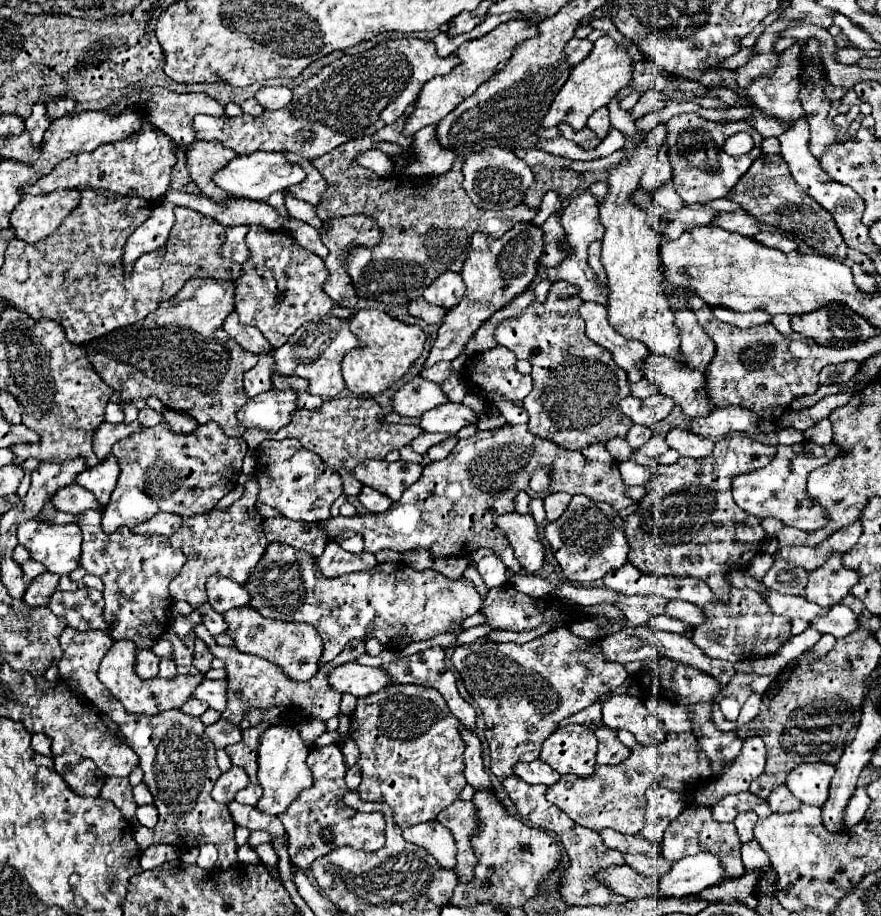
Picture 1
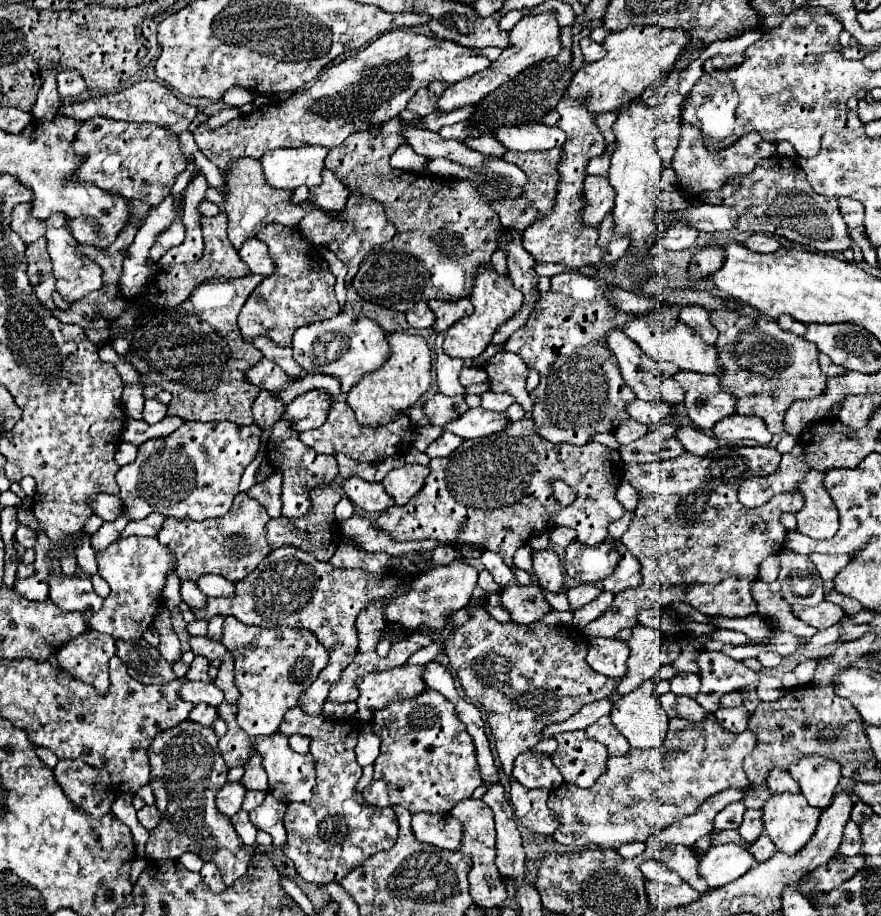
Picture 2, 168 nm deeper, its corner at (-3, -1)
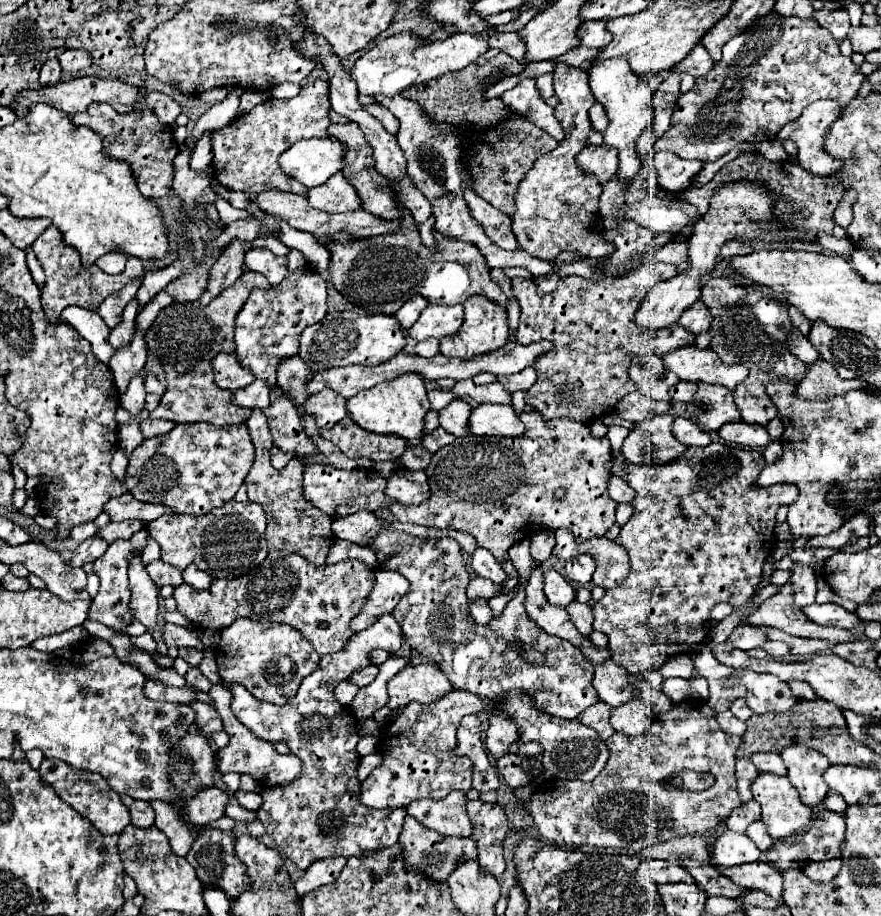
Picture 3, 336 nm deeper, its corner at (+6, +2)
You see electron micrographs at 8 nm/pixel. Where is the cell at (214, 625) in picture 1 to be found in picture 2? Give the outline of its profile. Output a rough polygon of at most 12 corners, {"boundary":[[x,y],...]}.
{"boundary":[[182,581],[180,595],[190,607],[206,607],[194,581]]}

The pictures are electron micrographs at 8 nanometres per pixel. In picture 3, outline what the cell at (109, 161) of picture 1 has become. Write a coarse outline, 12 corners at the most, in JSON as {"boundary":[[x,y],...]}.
{"boundary":[[109,104],[75,114],[103,152],[131,166],[153,200],[173,184],[179,148],[153,112]]}

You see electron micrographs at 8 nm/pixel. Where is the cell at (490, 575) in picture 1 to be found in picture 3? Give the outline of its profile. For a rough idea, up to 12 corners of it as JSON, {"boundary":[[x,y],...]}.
{"boundary":[[485,548],[473,552],[477,576],[503,584],[507,574]]}

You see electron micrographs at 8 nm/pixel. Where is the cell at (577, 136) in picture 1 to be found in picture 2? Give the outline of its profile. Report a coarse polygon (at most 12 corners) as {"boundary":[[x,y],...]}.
{"boundary":[[568,91],[556,203],[524,229],[536,263],[600,263],[598,229],[582,227],[584,177],[606,149],[596,115]]}

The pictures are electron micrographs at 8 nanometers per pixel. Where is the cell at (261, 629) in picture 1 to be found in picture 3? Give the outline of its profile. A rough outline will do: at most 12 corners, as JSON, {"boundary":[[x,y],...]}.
{"boundary":[[239,618],[221,630],[225,684],[291,700],[319,654],[295,628]]}

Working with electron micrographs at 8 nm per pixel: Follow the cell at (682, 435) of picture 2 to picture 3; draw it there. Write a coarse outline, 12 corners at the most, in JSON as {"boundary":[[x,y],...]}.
{"boundary":[[675,418],[673,436],[685,446],[711,444],[709,434],[687,418]]}

